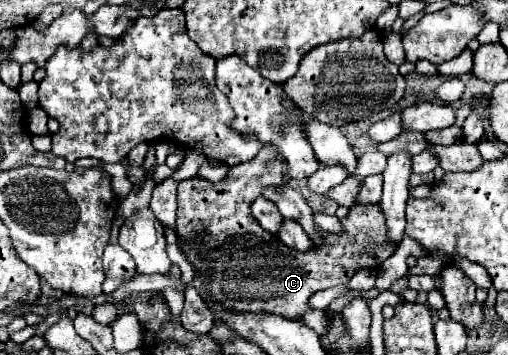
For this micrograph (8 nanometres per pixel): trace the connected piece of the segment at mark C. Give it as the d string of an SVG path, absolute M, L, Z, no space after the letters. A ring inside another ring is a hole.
M261 148L259 154L245 162L231 166L225 174L225 180L221 182L209 182L205 178L189 178L181 180L177 188L177 222L175 222L175 232L177 240L183 244L185 256L189 256L191 264L209 276L209 266L211 266L211 286L207 286L207 292L211 292L211 302L221 306L223 310L229 312L269 312L269 314L279 314L289 320L301 320L303 314L309 310L309 298L317 290L327 290L331 286L347 284L349 278L363 268L377 270L393 252L395 248L385 248L385 218L381 216L381 208L377 204L361 204L353 206L349 210L349 216L341 220L341 232L327 232L323 228L315 228L317 234L321 234L323 244L313 246L311 250L297 252L295 248L289 248L277 240L271 232L261 228L257 220L253 220L253 214L249 212L249 204L261 194L265 186L281 186L285 184L283 170L285 162L273 156L275 150L271 148Z

